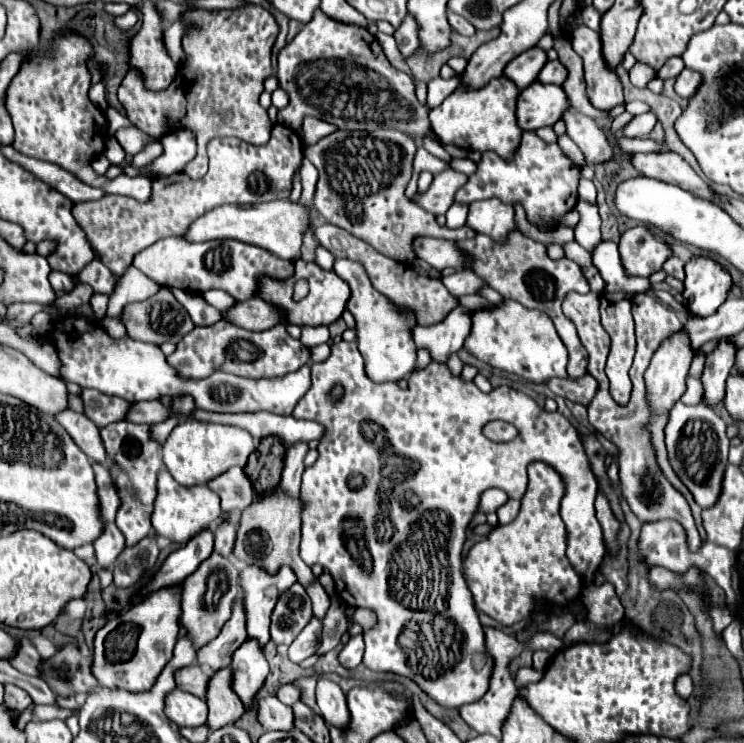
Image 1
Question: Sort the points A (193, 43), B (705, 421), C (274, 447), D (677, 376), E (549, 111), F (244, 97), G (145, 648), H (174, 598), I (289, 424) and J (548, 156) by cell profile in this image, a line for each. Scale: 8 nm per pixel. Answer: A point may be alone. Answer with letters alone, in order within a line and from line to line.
A F
B
C
D
E
G H
I
J

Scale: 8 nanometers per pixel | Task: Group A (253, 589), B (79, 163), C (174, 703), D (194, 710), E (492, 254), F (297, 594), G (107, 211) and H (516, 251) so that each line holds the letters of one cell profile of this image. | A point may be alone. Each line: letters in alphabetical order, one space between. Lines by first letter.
A
B
C D
E H
F
G

